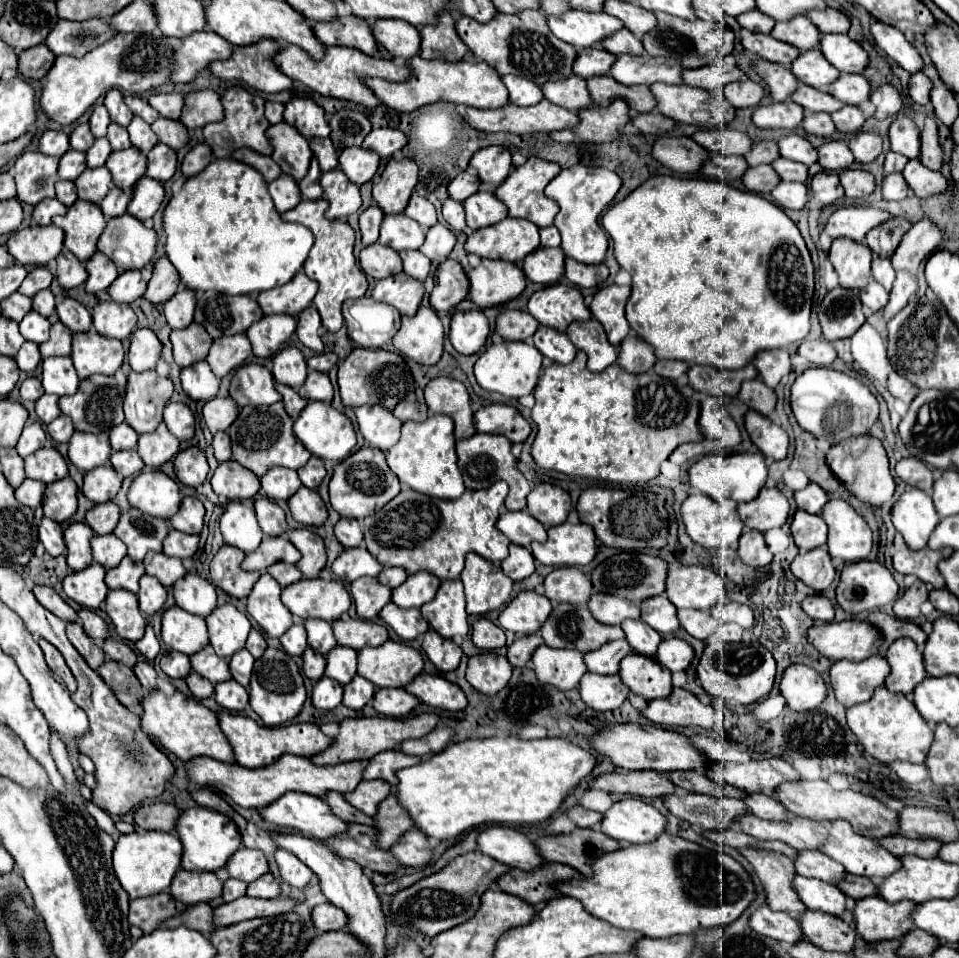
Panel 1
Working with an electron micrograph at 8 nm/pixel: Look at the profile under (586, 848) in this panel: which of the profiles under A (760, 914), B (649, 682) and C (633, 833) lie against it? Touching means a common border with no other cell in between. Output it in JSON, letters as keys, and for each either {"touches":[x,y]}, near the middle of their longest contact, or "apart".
{"A":"apart","B":"apart","C":{"touches":[608,836]}}

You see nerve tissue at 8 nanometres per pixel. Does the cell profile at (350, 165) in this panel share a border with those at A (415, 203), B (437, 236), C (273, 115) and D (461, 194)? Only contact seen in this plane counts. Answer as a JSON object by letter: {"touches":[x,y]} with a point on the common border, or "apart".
{"A":"apart","B":"apart","C":"apart","D":"apart"}

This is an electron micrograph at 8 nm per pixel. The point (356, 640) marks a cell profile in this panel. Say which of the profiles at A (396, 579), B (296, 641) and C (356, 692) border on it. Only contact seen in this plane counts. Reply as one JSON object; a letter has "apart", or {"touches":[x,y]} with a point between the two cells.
{"A":"apart","B":"apart","C":"apart"}

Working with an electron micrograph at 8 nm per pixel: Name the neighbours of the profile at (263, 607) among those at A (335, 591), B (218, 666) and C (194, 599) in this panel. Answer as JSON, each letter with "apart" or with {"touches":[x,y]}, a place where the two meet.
{"A":{"touches":[285,605]},"B":"apart","C":"apart"}

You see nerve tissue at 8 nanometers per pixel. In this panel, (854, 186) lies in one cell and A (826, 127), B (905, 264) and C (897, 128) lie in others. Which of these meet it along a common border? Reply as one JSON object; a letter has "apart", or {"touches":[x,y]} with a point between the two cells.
{"A":"apart","B":"apart","C":"apart"}

